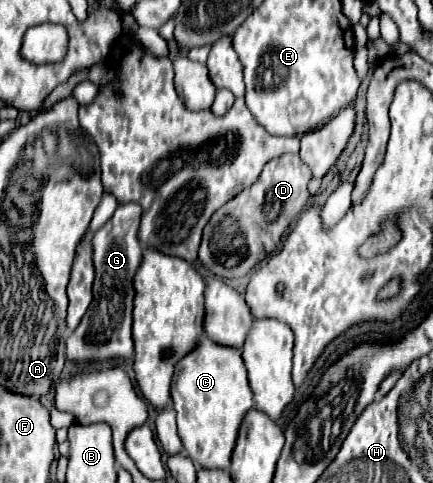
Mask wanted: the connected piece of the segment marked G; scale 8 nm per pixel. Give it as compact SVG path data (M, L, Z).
M123 204L115 210L111 220L93 236L93 302L83 316L77 330L65 340L67 358L73 362L109 360L109 358L129 358L133 354L133 276L141 266L143 248L137 240L137 228L141 220L141 208L137 204Z

